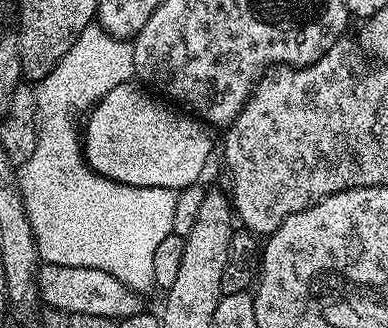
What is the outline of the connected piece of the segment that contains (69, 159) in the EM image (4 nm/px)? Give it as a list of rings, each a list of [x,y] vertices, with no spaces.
[[[92,25],[83,30],[77,41],[73,41],[69,53],[57,61],[57,69],[34,84],[39,122],[37,145],[29,161],[18,168],[17,186],[42,262],[101,269],[133,290],[147,293],[155,287],[151,251],[156,252],[157,245],[172,232],[173,205],[177,205],[177,194],[168,187],[134,187],[99,175],[87,163],[81,150],[80,136],[75,136],[74,129],[67,127],[67,107],[90,108],[99,102],[102,95],[109,93],[109,89],[132,82],[135,75],[134,52],[135,48],[128,40],[117,39],[102,27]]]

